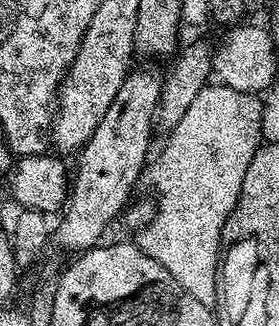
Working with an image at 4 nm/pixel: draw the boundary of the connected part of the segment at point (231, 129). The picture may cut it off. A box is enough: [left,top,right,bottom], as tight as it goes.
[135,81,263,309]

